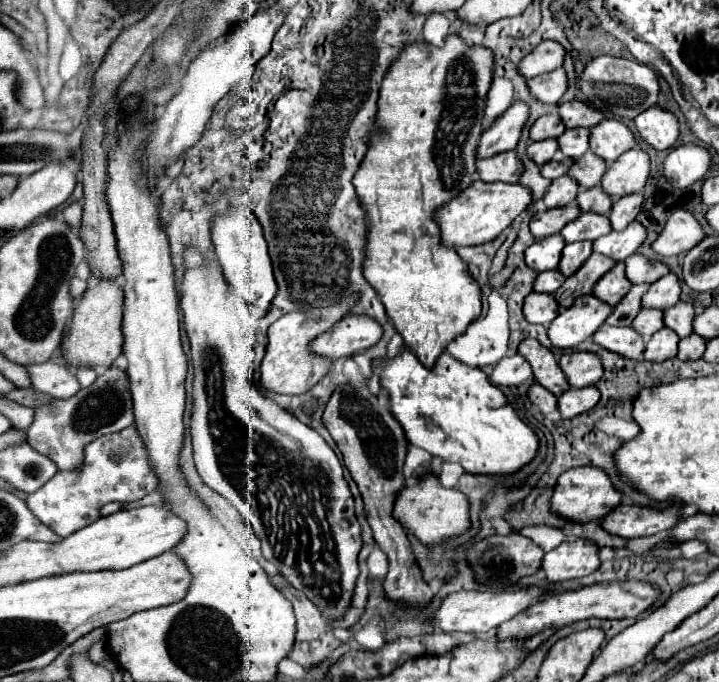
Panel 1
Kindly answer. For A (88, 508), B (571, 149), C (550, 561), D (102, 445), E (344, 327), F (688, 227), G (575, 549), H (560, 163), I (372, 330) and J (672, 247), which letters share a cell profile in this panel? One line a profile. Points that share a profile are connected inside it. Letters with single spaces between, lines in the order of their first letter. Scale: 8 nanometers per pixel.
A D
B
C G
E I
F J
H

